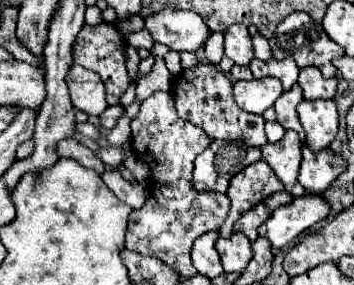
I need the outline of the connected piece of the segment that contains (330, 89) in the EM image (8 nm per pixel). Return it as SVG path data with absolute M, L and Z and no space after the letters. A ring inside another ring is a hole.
M304 67L300 69L300 77L298 77L298 85L304 91L304 99L314 101L314 99L332 99L336 93L336 85L338 79L324 79L322 73L316 67Z

